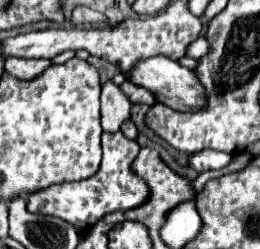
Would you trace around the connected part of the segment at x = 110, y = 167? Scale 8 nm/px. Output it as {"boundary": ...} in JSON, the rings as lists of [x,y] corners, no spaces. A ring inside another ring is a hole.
{"boundary":[[[102,133],[102,163],[96,175],[72,181],[72,183],[58,183],[52,187],[46,187],[34,195],[28,197],[28,211],[40,213],[40,215],[52,215],[60,217],[68,223],[72,223],[78,229],[90,229],[96,221],[100,221],[104,215],[112,211],[126,211],[132,207],[142,205],[148,199],[148,187],[142,179],[132,175],[130,165],[136,159],[140,147],[134,139],[128,139],[126,135],[118,133]]]}

